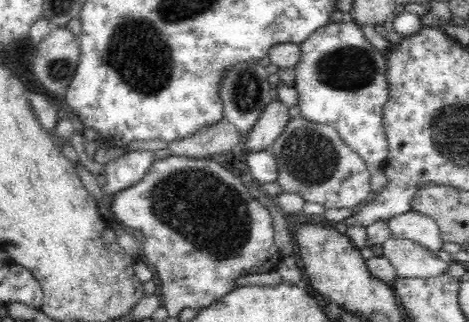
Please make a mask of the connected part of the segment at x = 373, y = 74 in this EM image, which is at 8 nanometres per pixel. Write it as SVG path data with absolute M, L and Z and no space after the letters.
M329 22L298 46L301 58L292 69L301 115L333 127L367 165L383 166L388 156L383 108L391 97L390 83L385 81L385 57L355 23Z

